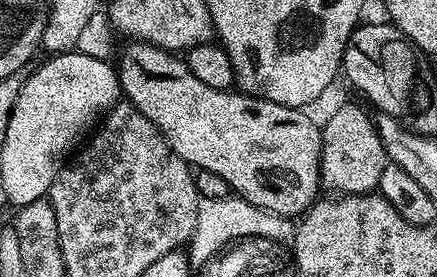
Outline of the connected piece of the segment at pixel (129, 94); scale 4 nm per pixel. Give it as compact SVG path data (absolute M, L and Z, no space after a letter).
M131 41L130 46L126 46L117 55L118 62L116 61L116 69L118 72L118 84L121 93L124 95L125 101L130 102L140 112L144 112L144 116L148 116L148 120L152 120L152 124L156 124L156 128L164 136L164 140L170 149L174 151L176 156L180 156L192 168L198 170L207 170L208 172L216 172L216 176L228 180L231 191L245 205L255 206L261 210L265 210L267 214L278 214L282 218L289 218L291 220L297 219L299 216L306 213L311 206L314 205L316 199L320 194L320 183L322 180L322 132L319 123L314 123L312 119L306 115L305 109L297 106L285 106L284 104L276 104L267 98L259 98L255 95L245 92L237 92L233 89L217 90L216 88L208 88L208 84L196 80L196 76L192 76L192 72L188 68L188 64L177 53L162 50L159 46L153 46L147 42Z

